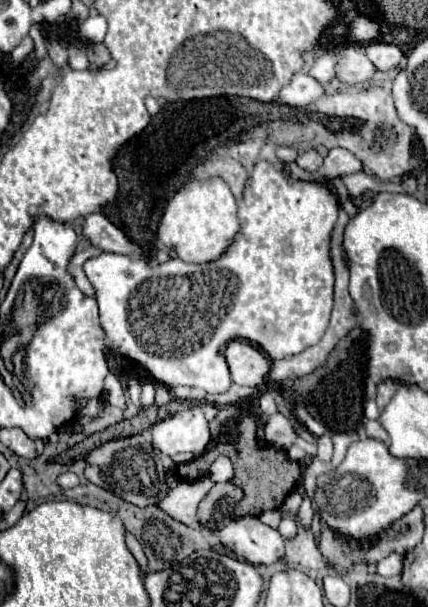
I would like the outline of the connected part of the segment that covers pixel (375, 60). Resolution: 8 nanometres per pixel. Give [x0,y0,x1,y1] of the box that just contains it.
[366,43,404,71]

